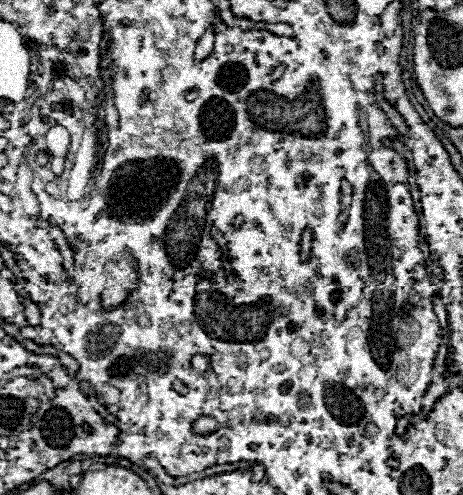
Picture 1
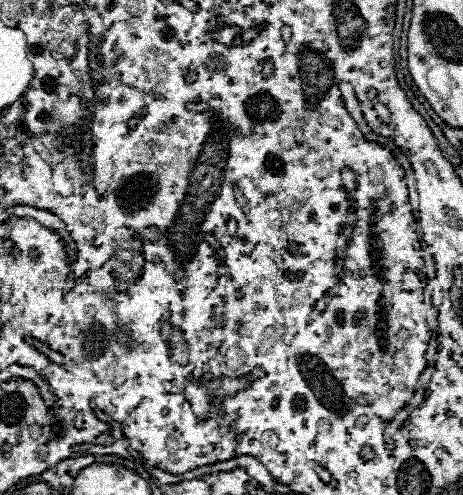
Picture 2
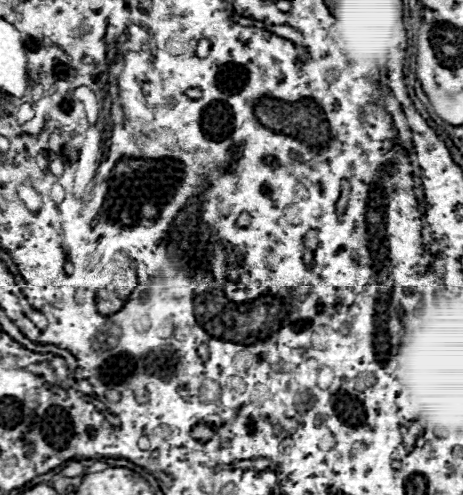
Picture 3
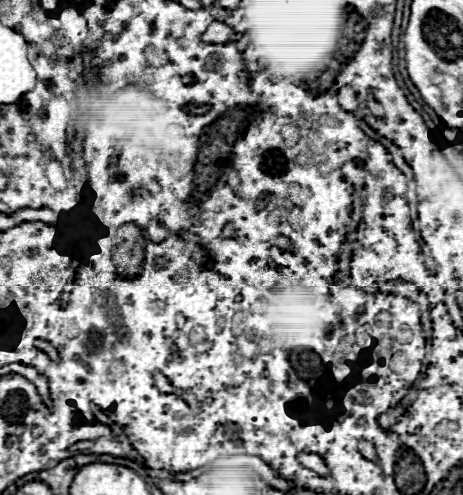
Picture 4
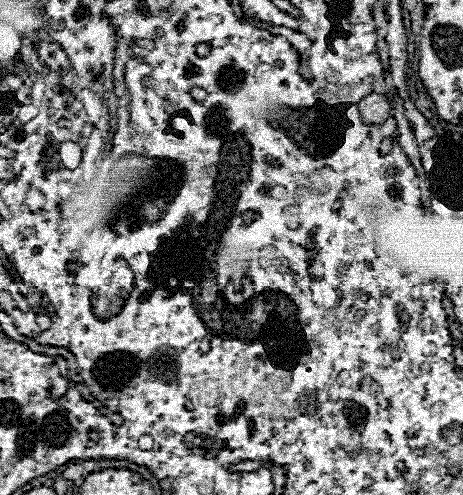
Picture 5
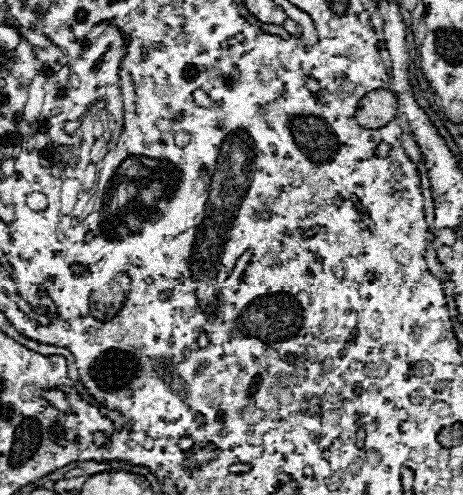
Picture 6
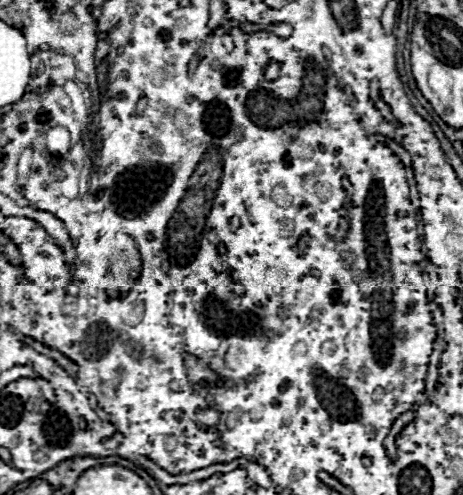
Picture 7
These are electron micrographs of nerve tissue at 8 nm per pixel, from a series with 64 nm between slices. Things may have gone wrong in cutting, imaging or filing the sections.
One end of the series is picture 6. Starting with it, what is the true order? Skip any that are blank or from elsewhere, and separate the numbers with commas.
6, 5, 3, 1, 7, 2, 4

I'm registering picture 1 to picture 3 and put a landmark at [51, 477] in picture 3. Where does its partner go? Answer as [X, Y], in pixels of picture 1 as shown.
[51, 477]

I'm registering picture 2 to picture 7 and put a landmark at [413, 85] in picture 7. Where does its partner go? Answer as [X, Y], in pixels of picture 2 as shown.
[413, 85]

